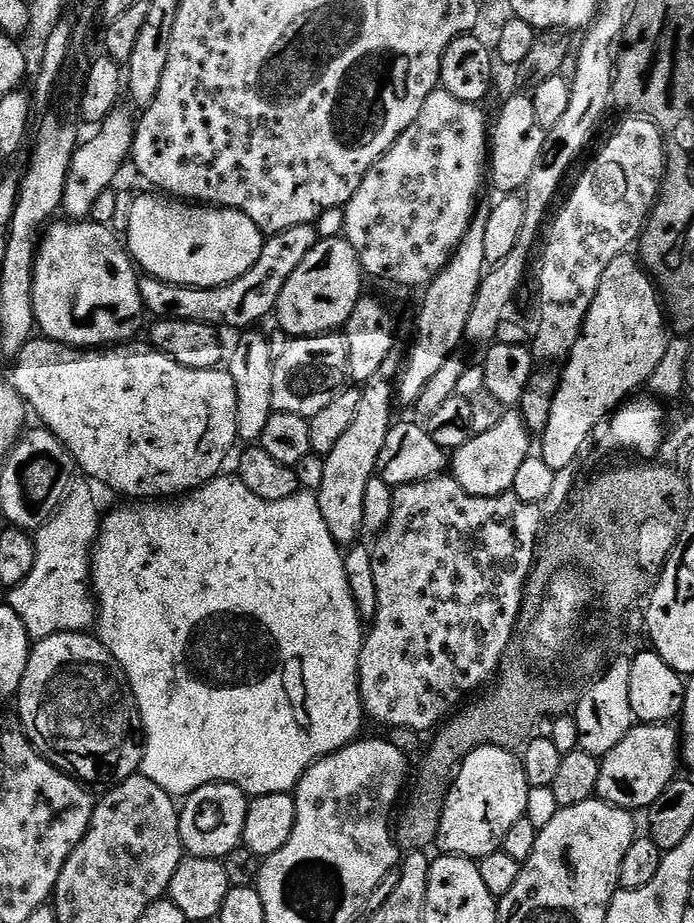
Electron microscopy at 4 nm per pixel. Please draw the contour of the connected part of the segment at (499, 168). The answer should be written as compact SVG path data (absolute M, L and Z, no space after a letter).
M531 95L512 96L501 106L496 120L494 116L491 121L488 141L490 184L497 188L497 193L523 193L533 165L537 163L538 154L541 153L545 133L545 129L538 126Z

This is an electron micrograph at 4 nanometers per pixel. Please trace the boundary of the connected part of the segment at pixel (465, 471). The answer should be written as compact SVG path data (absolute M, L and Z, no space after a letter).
M508 410L498 426L486 430L486 434L473 435L461 448L451 453L450 475L471 496L502 496L511 493L514 477L533 448L534 440L528 437L523 418L516 410Z

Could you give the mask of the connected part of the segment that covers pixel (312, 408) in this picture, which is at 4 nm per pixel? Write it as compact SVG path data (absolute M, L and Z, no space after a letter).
M340 334L298 336L289 339L282 358L274 362L272 407L277 412L310 418L330 406L349 383L348 343Z

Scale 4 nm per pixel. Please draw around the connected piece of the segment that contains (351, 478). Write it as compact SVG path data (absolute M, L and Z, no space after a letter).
M393 350L386 362L382 362L378 374L374 374L374 378L362 385L358 414L354 414L354 422L350 422L346 434L342 434L338 446L334 446L334 450L330 450L330 454L323 457L325 473L315 497L322 510L322 518L326 518L326 530L330 530L334 542L341 546L355 545L364 532L362 501L366 495L366 482L376 476L378 454L382 446L386 446L386 434L390 434L394 423L392 404L397 403L396 377L400 374L401 363L401 353Z

